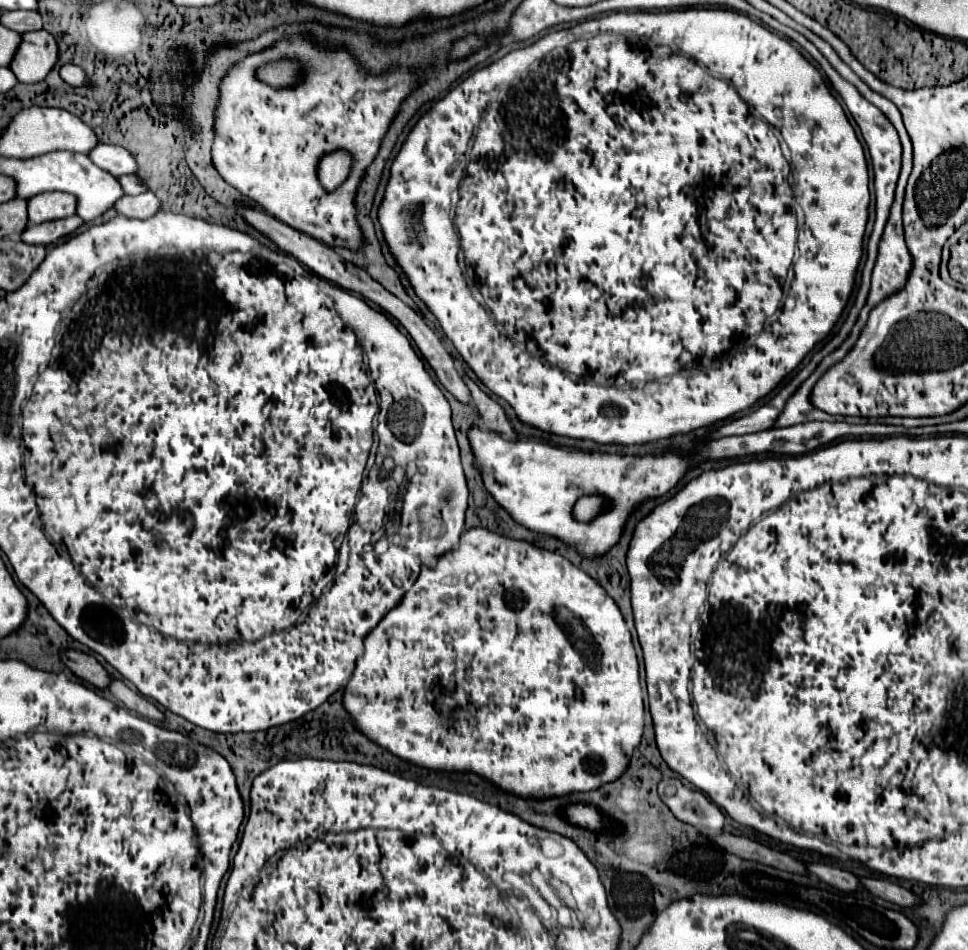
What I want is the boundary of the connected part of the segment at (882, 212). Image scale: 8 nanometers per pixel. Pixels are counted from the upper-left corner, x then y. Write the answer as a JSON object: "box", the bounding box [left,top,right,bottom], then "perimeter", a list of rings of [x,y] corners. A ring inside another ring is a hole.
{"box":[853,116,901,250],"perimeter":[[[853,116],[865,142],[867,148],[871,152],[871,160],[873,160],[873,172],[875,172],[875,226],[873,232],[869,236],[869,248],[877,250],[877,242],[879,236],[883,232],[883,226],[887,222],[889,216],[889,206],[893,202],[893,192],[895,192],[895,184],[897,184],[897,176],[901,170],[901,152],[899,152],[899,140],[891,140],[891,138],[899,138],[897,130],[893,128],[893,124],[885,118],[885,116]]]}

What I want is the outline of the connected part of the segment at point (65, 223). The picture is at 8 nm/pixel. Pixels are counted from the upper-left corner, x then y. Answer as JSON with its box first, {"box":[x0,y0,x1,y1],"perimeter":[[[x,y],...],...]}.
{"box":[21,216,83,246],"perimeter":[[[71,216],[71,218],[65,218],[65,220],[53,220],[49,224],[27,226],[25,232],[21,234],[21,240],[25,244],[43,244],[43,246],[47,246],[47,244],[55,242],[61,236],[73,234],[81,224],[83,224],[81,218]]]}

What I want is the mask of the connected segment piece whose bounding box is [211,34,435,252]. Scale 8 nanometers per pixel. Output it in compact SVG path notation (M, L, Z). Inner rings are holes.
M311 34L283 36L271 48L245 56L223 74L219 82L219 96L213 108L215 138L211 144L211 162L213 166L217 166L219 176L227 180L227 184L237 188L249 200L257 202L273 218L285 222L295 230L301 230L303 234L313 236L315 240L327 246L349 248L357 252L357 248L361 248L363 244L361 228L357 228L357 212L353 212L353 196L357 196L357 192L345 184L335 192L325 192L317 180L317 162L325 152L331 152L333 148L345 148L355 156L353 168L367 170L381 148L381 140L385 138L389 124L393 124L393 116L397 116L397 108L401 108L407 96L413 94L413 90L417 90L427 80L429 68L433 70L435 66L431 64L411 66L411 68L395 66L389 72L375 76L363 72L355 54L345 46L339 46L337 54L333 54L333 64L329 64L329 58L325 58L327 54L323 48L321 48L321 64L315 64L313 56L299 52L301 60L305 58L309 64L307 64L305 82L297 88L275 90L255 80L255 68L261 62L275 58L295 58L291 54L291 44L303 44L303 38L313 38L313 36Z

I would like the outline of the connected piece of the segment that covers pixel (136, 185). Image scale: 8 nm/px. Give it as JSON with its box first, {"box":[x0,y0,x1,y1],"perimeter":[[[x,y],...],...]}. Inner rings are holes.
{"box":[117,174,147,194],"perimeter":[[[129,174],[129,176],[117,176],[117,182],[121,184],[121,188],[123,188],[125,194],[141,194],[141,192],[147,190],[135,174]]]}

